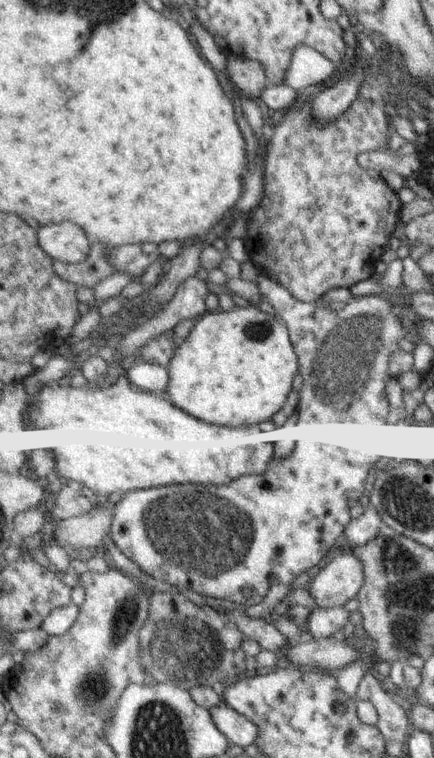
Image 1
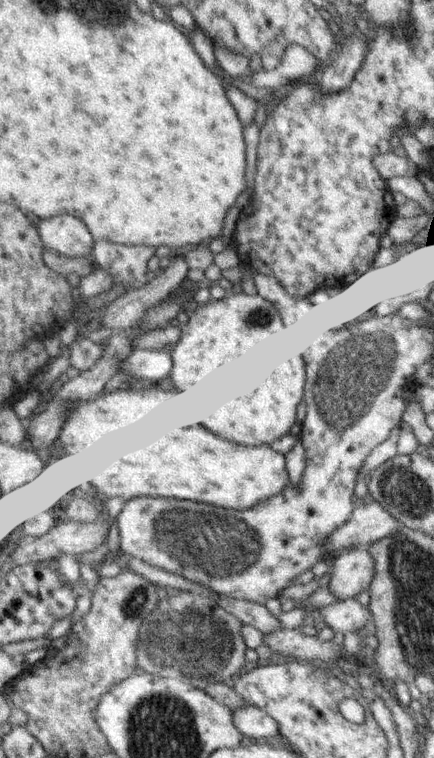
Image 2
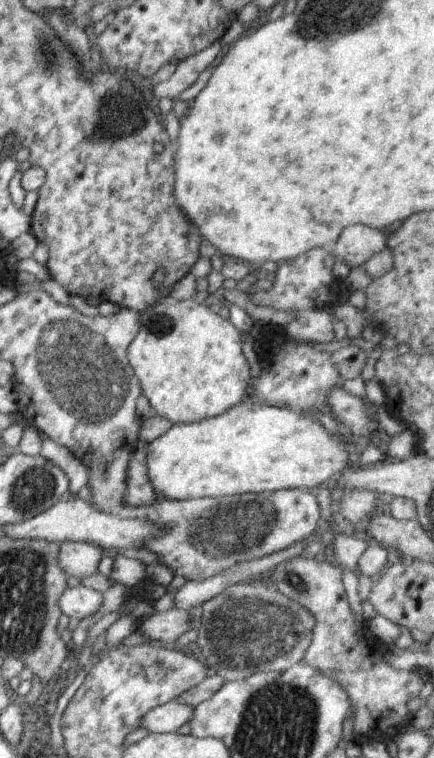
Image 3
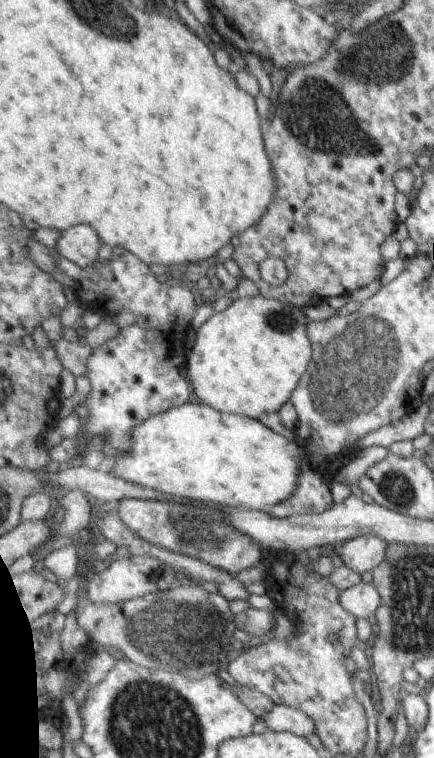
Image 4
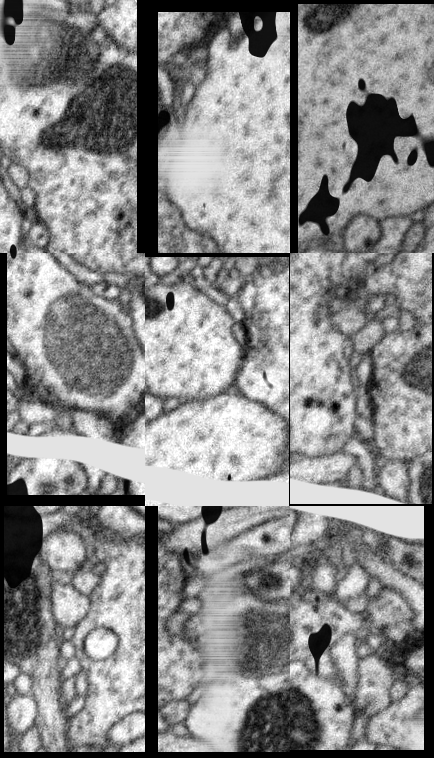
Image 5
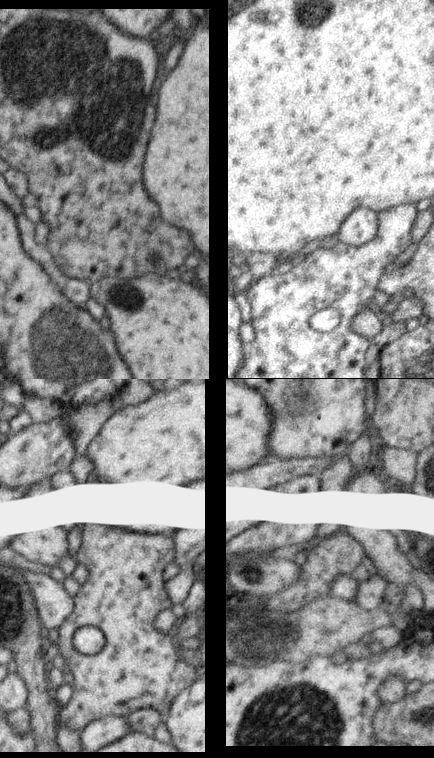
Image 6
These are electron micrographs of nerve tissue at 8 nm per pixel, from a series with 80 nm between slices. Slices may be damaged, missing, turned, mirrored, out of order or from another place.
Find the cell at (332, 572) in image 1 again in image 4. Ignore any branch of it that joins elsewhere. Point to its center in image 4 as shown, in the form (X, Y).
(363, 553)

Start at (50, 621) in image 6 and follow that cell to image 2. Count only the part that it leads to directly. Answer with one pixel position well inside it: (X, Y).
(342, 617)

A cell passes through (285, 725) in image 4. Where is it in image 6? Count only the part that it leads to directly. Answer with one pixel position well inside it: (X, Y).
(100, 733)

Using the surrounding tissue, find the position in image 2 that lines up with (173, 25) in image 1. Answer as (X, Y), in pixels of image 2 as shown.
(167, 35)

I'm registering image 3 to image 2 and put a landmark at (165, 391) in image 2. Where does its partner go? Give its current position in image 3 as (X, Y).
(262, 403)

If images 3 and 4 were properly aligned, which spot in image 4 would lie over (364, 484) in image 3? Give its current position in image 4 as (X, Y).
(69, 484)

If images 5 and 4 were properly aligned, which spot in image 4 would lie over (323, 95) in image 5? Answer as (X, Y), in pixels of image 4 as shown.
(120, 103)

